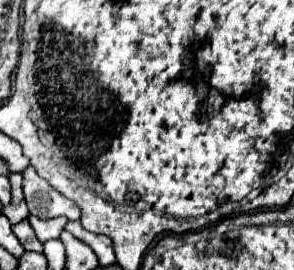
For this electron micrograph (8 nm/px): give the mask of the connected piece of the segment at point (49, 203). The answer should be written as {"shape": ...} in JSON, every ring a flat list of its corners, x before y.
{"shape":[[27,167,23,171,23,193,31,215,37,215,39,219,53,219,59,215,65,215,71,221,81,219,79,207,55,191,43,177,37,175,33,167]]}

